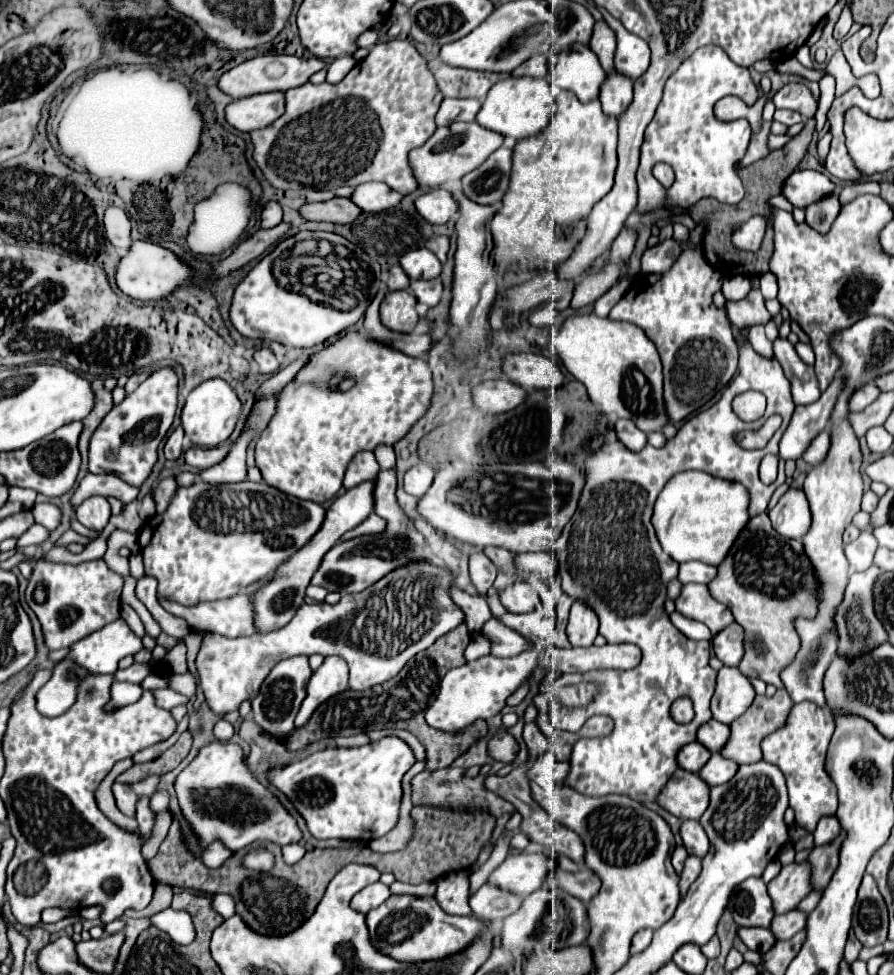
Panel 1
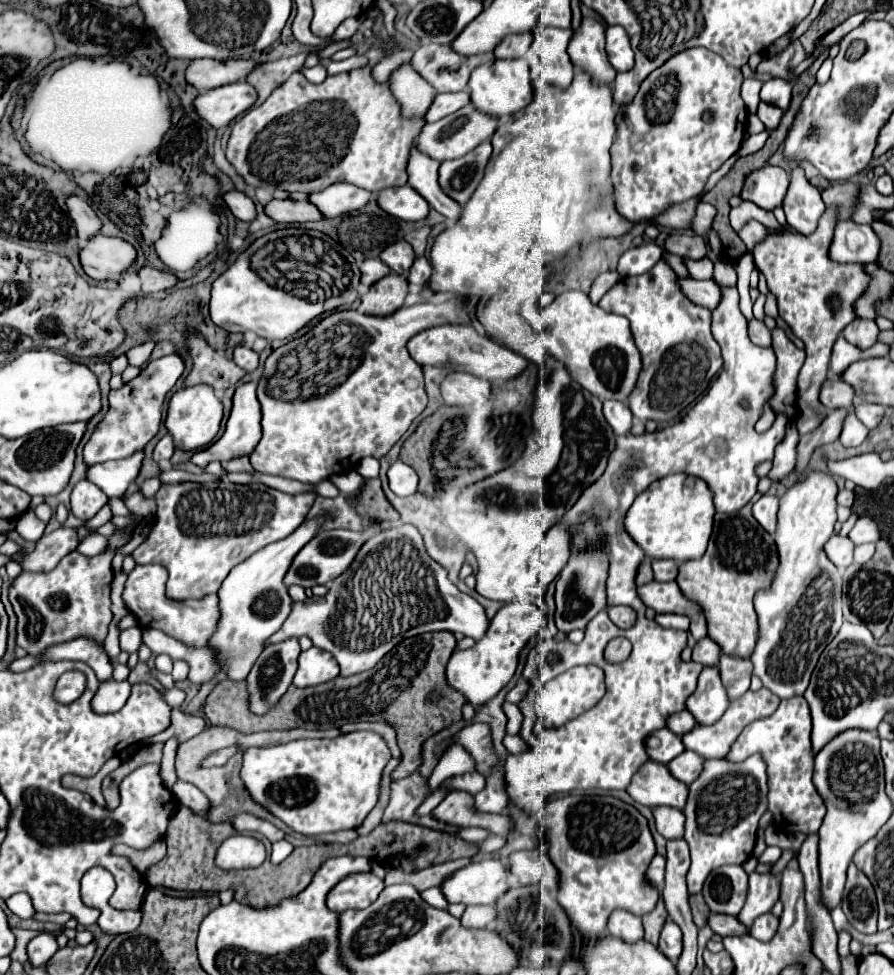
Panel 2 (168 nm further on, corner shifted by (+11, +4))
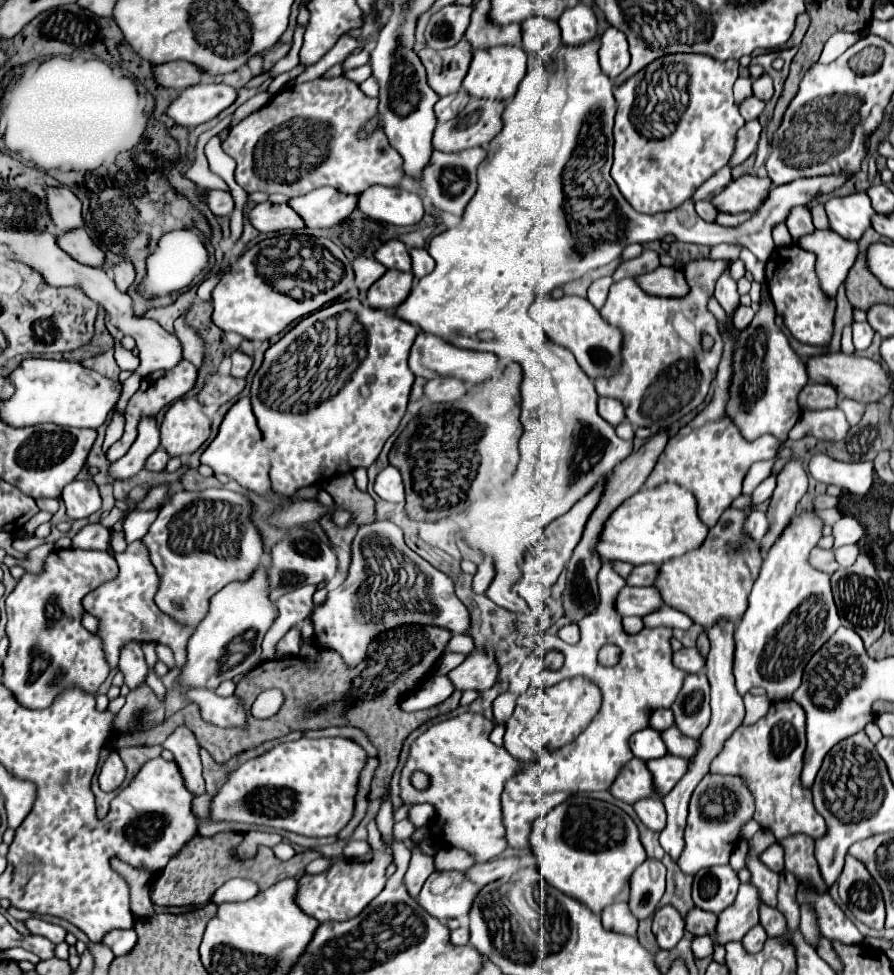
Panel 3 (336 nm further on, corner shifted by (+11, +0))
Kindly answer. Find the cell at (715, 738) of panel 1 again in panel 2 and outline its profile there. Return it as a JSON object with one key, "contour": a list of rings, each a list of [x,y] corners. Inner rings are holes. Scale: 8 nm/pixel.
{"contour":[[[683,710],[681,714],[673,714],[673,718],[669,718],[669,730],[675,732],[677,736],[691,732],[695,726],[697,726],[697,720],[687,710]]]}

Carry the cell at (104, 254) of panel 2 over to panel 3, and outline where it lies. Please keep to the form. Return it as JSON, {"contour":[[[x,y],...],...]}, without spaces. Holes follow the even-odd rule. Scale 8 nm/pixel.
{"contour":[[[75,228],[75,230],[61,234],[57,238],[57,244],[71,258],[77,258],[77,262],[81,262],[81,264],[101,266],[105,262],[105,254],[95,246],[95,242],[89,238],[89,234],[83,228]]]}

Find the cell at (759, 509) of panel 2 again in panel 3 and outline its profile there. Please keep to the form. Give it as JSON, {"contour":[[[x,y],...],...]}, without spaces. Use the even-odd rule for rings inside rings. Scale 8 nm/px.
{"contour":[[[753,510],[753,512],[745,518],[743,530],[745,530],[745,534],[747,534],[749,538],[753,538],[755,542],[759,542],[759,540],[765,536],[765,530],[767,530],[767,518],[765,518],[765,512]]]}

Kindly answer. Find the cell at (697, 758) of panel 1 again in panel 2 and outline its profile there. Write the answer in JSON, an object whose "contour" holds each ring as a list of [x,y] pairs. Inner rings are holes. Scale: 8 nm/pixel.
{"contour":[[[657,730],[653,732],[647,742],[645,742],[647,754],[651,760],[657,760],[661,764],[669,764],[673,758],[677,758],[679,754],[685,752],[685,746],[681,742],[681,738],[677,734],[673,734],[671,730]]]}

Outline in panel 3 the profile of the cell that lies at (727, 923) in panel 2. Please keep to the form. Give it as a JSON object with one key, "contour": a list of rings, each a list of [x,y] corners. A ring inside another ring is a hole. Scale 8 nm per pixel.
{"contour":[[[695,908],[695,910],[689,910],[689,914],[685,916],[685,928],[691,932],[691,934],[713,934],[713,926],[717,922],[717,916],[713,912],[705,912],[701,908]]]}

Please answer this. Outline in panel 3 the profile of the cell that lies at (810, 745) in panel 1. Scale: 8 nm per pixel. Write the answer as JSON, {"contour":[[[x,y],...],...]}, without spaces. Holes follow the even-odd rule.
{"contour":[[[781,700],[771,704],[769,712],[751,726],[741,724],[725,742],[725,748],[713,758],[711,772],[713,774],[731,774],[741,776],[747,784],[749,792],[755,798],[755,814],[753,820],[759,822],[761,828],[767,828],[775,834],[777,840],[783,840],[791,834],[807,834],[811,838],[821,838],[825,834],[825,820],[813,808],[811,790],[801,786],[801,766],[803,766],[803,752],[805,752],[805,712],[795,700]]]}

